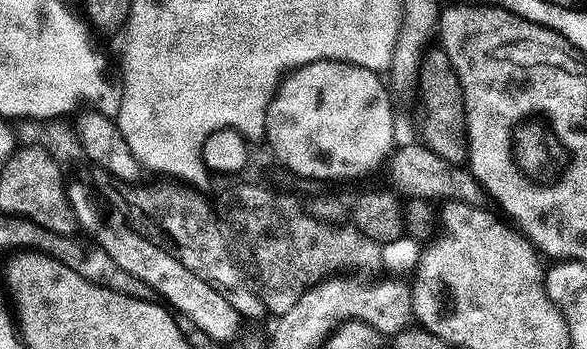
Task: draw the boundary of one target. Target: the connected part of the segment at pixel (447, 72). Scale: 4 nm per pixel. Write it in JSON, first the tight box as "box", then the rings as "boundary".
{"box":[419,47,467,165],"boundary":[[[431,47],[423,55],[423,65],[419,68],[421,94],[427,104],[427,115],[423,121],[423,137],[426,148],[450,165],[467,165],[467,120],[465,119],[465,99],[461,83],[449,63],[449,55],[441,47]]]}

